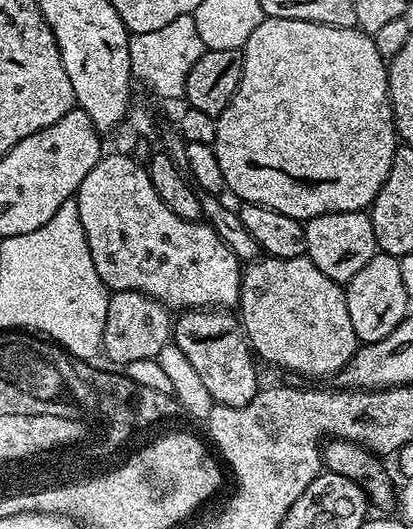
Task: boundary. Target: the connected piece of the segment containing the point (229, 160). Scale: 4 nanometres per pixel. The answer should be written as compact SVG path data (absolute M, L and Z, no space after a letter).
M264 18L263 23L253 29L253 37L249 37L249 41L241 48L241 54L243 68L237 93L233 93L229 105L215 120L213 146L217 162L221 164L221 173L225 173L226 190L232 191L243 203L256 203L300 221L338 211L367 211L381 185L385 185L385 177L389 177L389 165L393 165L393 153L397 146L395 118L391 112L391 98L387 88L388 64L377 49L374 38L366 31L360 31L358 26L330 27L313 21Z

